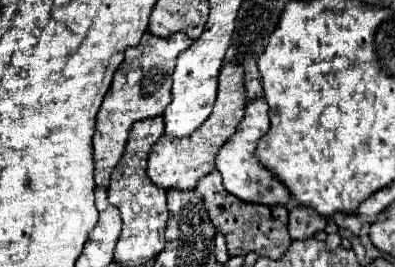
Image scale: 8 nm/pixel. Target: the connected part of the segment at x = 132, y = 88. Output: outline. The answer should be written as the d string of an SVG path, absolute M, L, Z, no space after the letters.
M149 32L143 34L141 42L137 46L131 46L125 50L125 58L119 64L113 84L103 100L103 106L97 114L97 130L93 136L93 148L95 148L95 184L107 188L109 176L115 164L119 162L127 134L133 126L133 122L143 118L155 118L161 116L163 110L169 104L171 98L171 74L175 68L175 58L179 52L189 48L193 40L185 34L177 32L169 38L159 38Z

